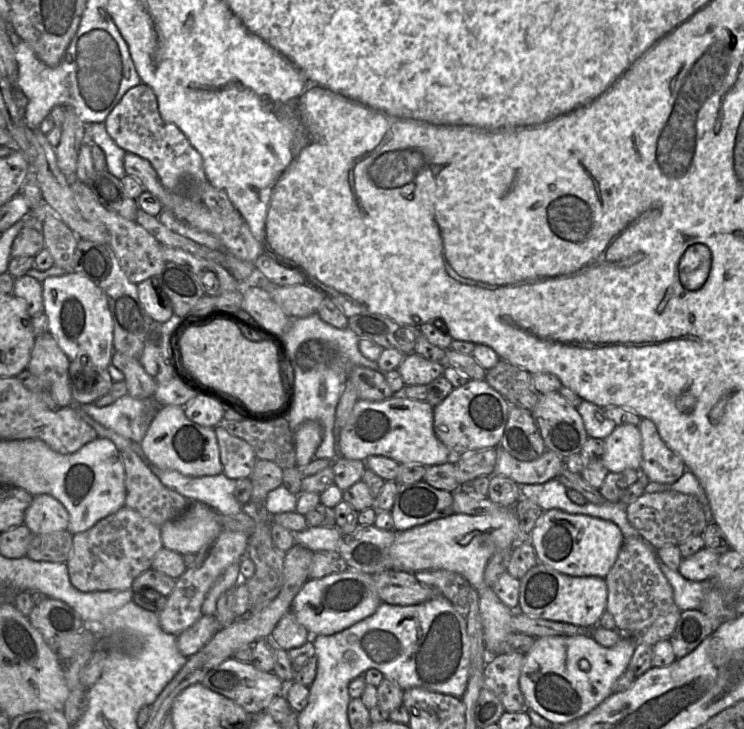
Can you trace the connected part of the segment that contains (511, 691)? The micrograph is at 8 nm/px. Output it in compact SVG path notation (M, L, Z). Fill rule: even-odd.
M514 652L488 658L484 669L484 688L493 692L506 712L530 710L519 685L525 654Z

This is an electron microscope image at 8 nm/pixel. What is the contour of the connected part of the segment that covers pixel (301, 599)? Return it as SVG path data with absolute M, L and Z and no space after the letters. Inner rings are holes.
M348 569L306 581L293 599L291 611L312 636L333 635L371 616L381 603L372 575Z

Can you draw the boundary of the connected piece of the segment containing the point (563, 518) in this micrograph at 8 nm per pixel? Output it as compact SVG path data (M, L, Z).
M559 509L544 511L529 541L538 562L570 576L605 578L614 565L624 536L613 522L588 515L574 515Z

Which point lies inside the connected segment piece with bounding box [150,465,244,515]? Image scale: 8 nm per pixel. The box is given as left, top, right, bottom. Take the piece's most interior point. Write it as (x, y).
(217, 491)

